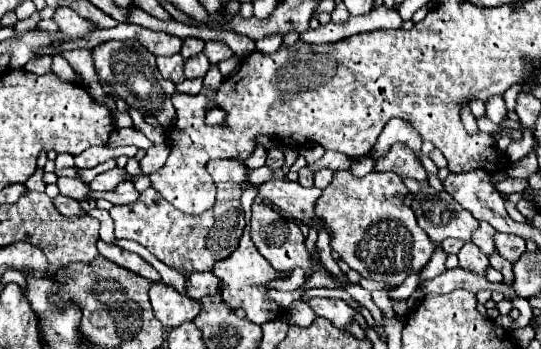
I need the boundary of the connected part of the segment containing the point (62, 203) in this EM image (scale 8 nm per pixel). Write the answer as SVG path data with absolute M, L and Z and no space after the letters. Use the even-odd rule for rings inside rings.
M57 195L57 197L53 199L53 203L55 203L55 207L59 209L59 213L61 213L61 215L65 215L65 217L73 217L73 215L85 215L85 213L87 213L87 211L83 211L83 209L81 209L79 201L75 201L75 199L71 199L71 197Z

